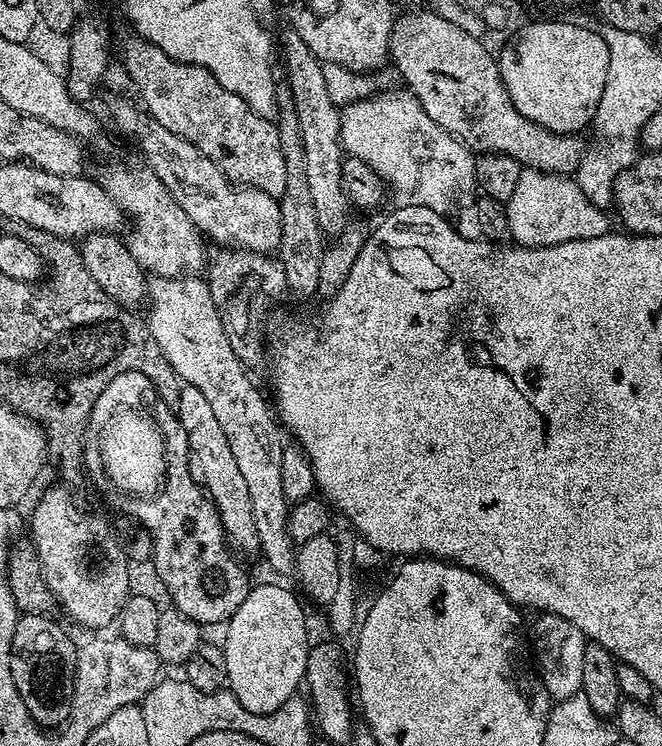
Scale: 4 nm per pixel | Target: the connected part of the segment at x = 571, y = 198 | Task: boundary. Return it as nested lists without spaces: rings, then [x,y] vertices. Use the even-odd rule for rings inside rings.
[[[523,169],[518,175],[518,183],[504,208],[514,216],[534,218],[540,222],[512,222],[508,230],[519,247],[545,248],[562,242],[578,241],[582,238],[604,236],[610,230],[608,215],[603,209],[590,203],[573,177]]]

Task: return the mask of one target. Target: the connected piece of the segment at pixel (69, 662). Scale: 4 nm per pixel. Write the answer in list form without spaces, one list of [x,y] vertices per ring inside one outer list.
[[[29,612],[21,615],[16,621],[16,631],[12,634],[12,653],[10,653],[10,670],[14,678],[14,686],[18,690],[18,694],[22,698],[22,702],[26,702],[26,710],[32,716],[33,720],[45,730],[56,730],[67,721],[70,715],[70,697],[72,695],[72,682],[76,675],[76,654],[78,651],[77,645],[72,645],[72,640],[51,620],[50,617],[44,616],[40,612]]]

